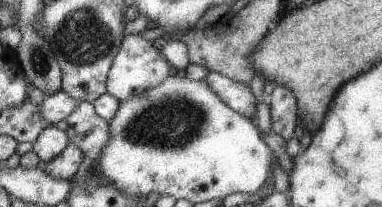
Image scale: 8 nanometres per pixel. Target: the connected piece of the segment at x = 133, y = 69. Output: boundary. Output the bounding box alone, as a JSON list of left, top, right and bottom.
[106,32,173,102]

